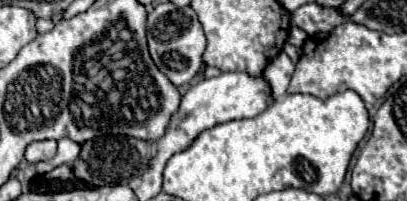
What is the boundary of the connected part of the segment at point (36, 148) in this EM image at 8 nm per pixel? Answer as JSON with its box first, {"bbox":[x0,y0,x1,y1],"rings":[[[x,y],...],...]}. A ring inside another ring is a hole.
{"bbox":[26,139,56,163],"rings":[[[54,139],[30,143],[28,149],[26,149],[26,159],[28,159],[30,163],[50,161],[54,155],[56,155],[56,141],[54,141]]]}

